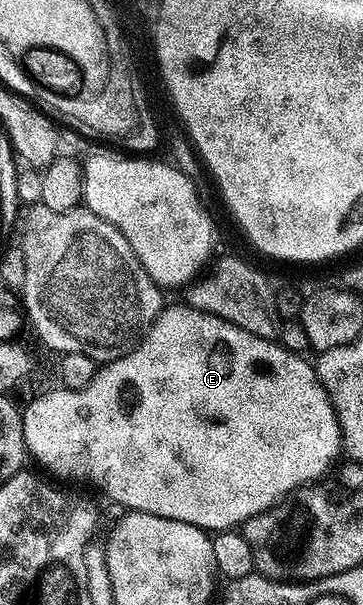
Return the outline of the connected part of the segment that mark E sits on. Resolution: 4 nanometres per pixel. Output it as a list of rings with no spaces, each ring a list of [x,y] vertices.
[[[189,305],[163,306],[162,312],[155,317],[154,324],[142,336],[138,345],[124,357],[101,364],[92,381],[84,385],[84,389],[57,390],[46,391],[43,395],[36,396],[27,407],[21,408],[24,441],[29,458],[35,459],[43,467],[43,472],[51,471],[55,480],[83,479],[84,482],[99,487],[112,502],[126,507],[122,509],[152,513],[156,517],[168,517],[172,521],[184,521],[193,527],[201,527],[207,533],[237,528],[279,503],[289,491],[323,478],[329,472],[326,470],[329,469],[330,462],[337,457],[338,451],[340,455],[343,450],[342,434],[330,398],[322,388],[322,382],[318,380],[315,364],[309,358],[284,350],[281,342],[262,340],[212,313],[202,312]]]

